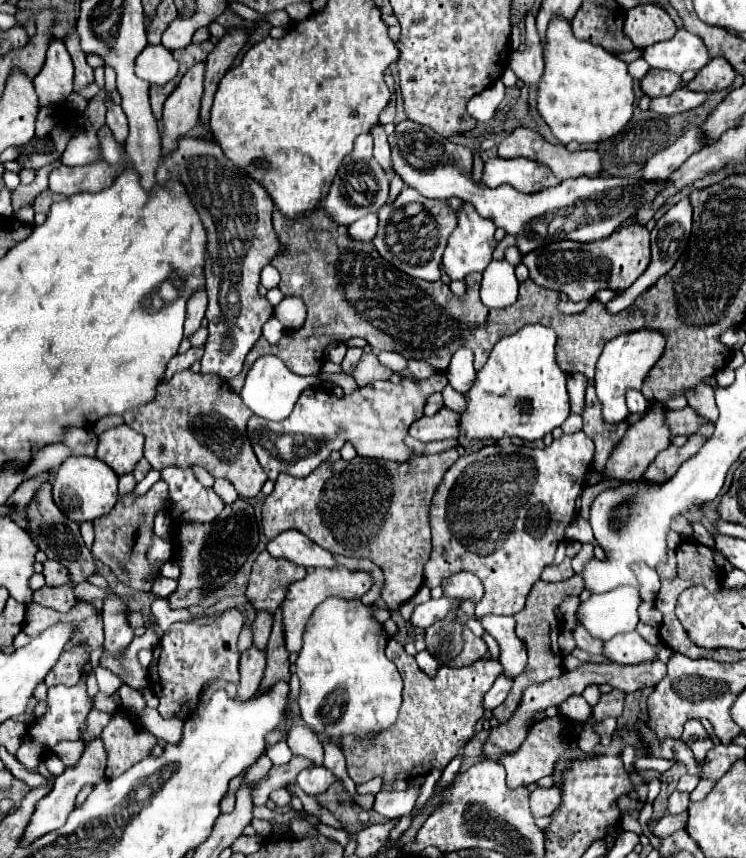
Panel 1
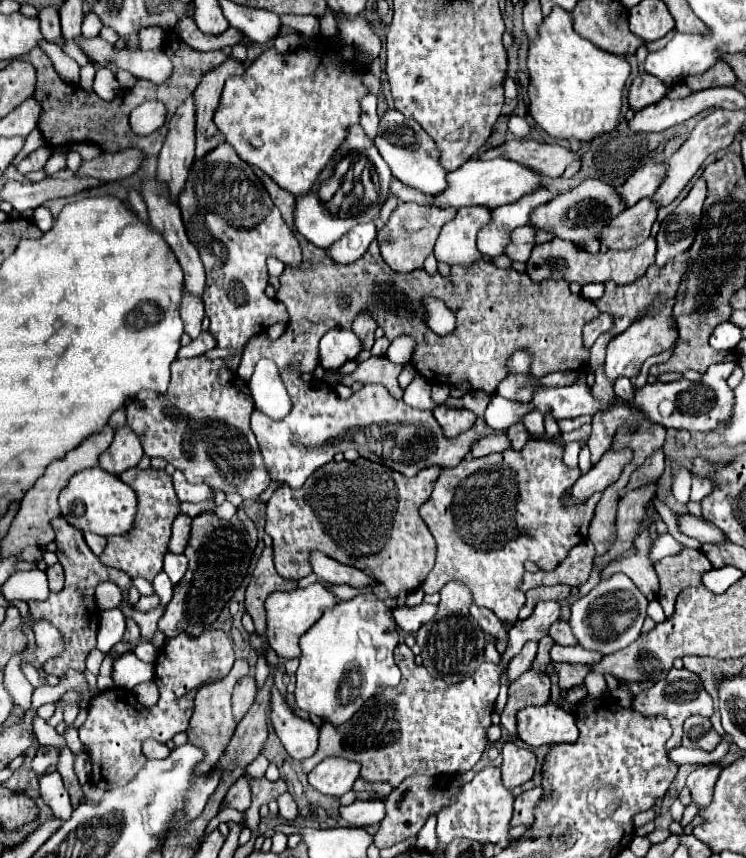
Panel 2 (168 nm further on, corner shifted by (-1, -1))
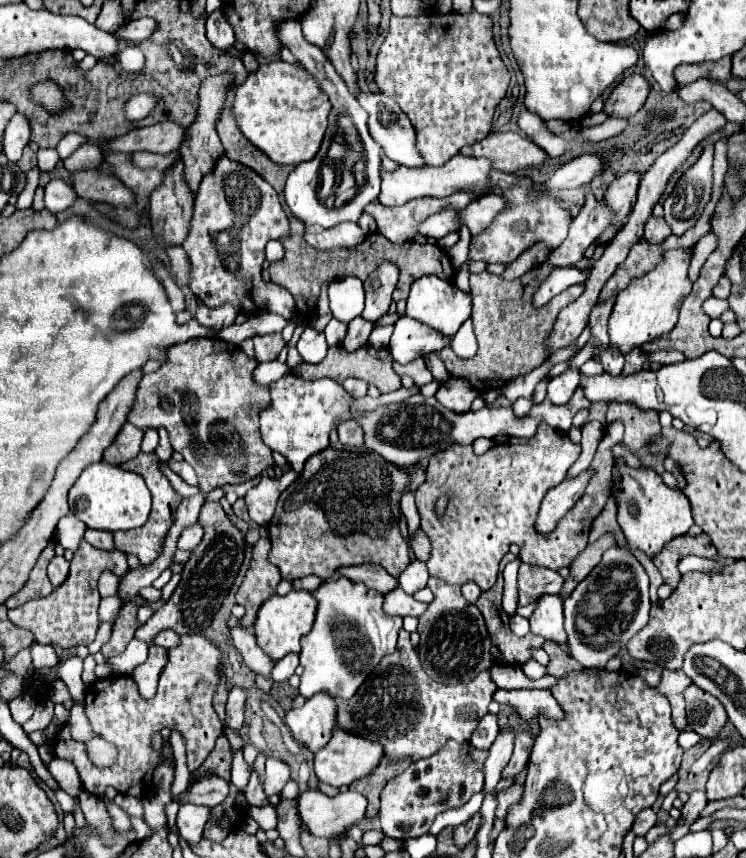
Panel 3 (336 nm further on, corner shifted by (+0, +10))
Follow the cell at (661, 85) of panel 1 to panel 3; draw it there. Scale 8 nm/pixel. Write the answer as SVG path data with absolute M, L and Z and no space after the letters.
M632 73L622 79L604 103L604 111L612 117L632 117L646 101L650 83L642 73Z

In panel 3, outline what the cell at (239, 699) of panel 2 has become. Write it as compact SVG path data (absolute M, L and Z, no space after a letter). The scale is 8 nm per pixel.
M234 687L228 695L226 705L226 725L234 731L238 731L244 725L244 707L246 707L246 689Z

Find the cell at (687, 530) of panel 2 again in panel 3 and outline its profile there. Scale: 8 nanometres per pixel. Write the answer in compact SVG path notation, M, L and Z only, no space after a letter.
M622 459L618 469L622 481L612 487L612 493L618 499L617 522L626 537L628 549L640 549L652 559L670 539L688 533L694 525L690 501L682 491L670 489L652 469L630 469Z

